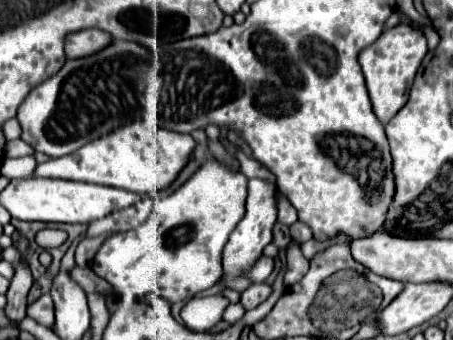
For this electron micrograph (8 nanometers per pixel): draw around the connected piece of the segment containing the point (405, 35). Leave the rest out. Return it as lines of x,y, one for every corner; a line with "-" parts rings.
398,24
394,28
384,30
372,46
360,52
358,62
366,78
372,110
382,124
390,122
390,118
406,104
408,80
414,80
416,70
420,68
424,56
426,56
426,36
420,28
414,28
412,24

